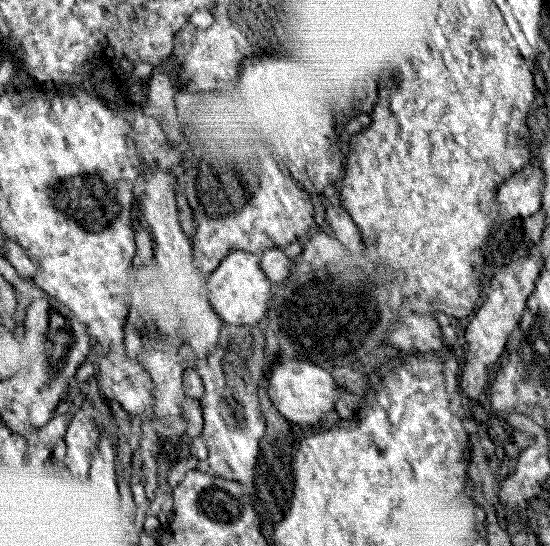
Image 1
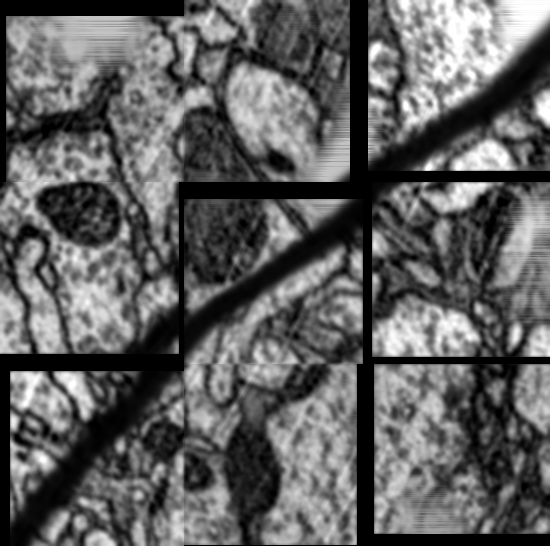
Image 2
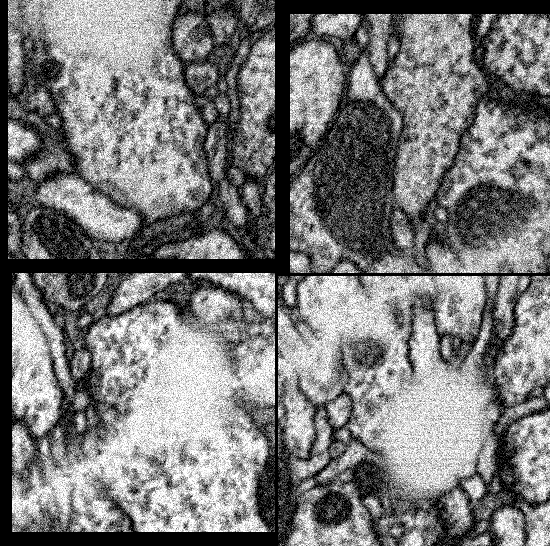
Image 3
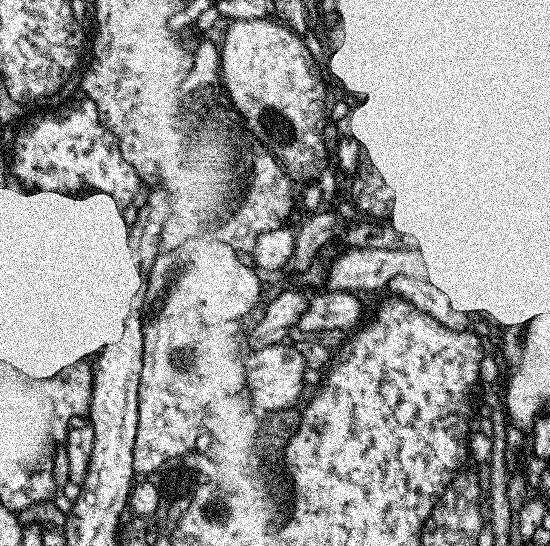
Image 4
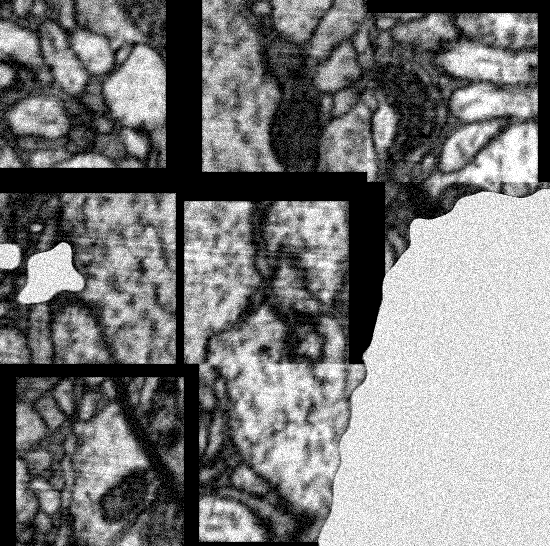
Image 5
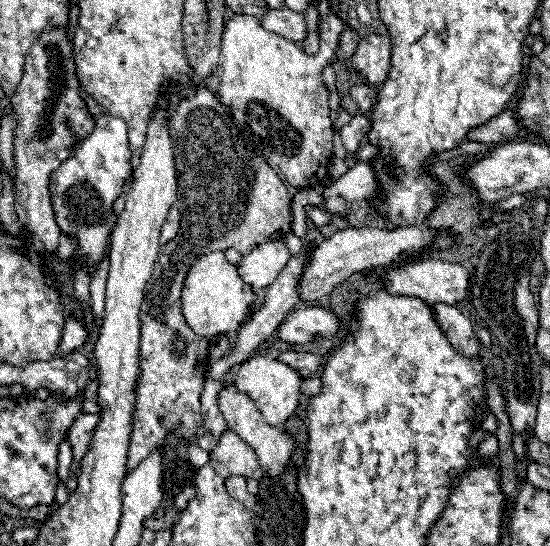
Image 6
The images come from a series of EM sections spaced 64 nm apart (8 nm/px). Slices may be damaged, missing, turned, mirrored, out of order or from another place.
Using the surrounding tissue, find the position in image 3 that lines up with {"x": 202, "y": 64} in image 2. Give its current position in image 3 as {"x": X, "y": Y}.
{"x": 362, "y": 51}

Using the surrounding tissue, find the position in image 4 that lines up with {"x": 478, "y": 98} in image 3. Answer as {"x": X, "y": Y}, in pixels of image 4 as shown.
{"x": 96, "y": 99}

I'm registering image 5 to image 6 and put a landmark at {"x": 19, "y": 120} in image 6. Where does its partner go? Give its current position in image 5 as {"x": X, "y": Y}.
{"x": 319, "y": 327}

